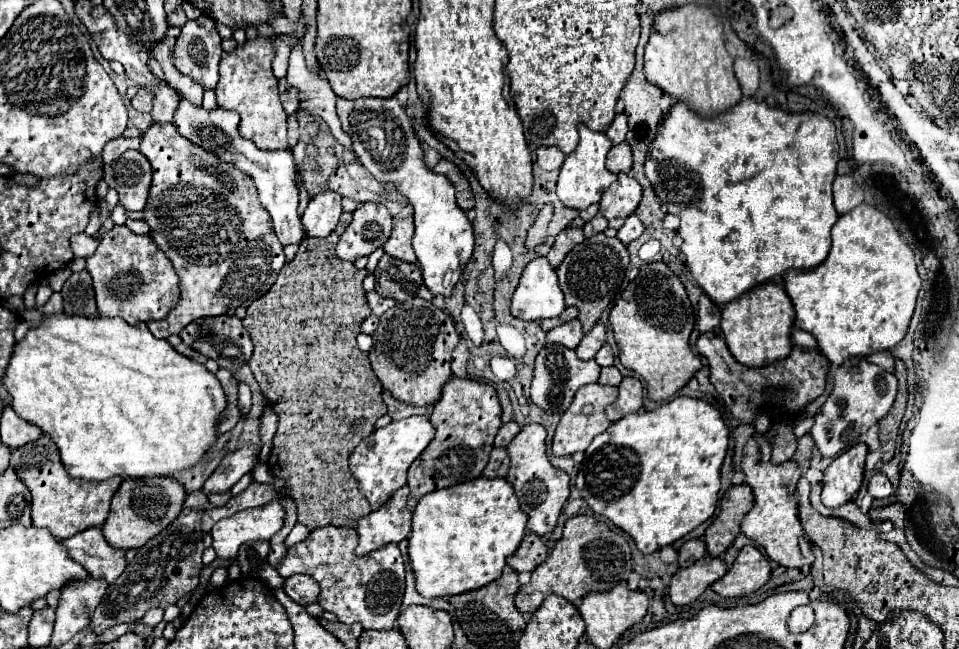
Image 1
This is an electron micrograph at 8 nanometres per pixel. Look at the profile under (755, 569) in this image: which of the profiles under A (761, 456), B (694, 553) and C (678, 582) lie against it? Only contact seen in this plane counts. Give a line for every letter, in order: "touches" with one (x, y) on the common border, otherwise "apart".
A: touches (767, 556)
B: apart
C: touches (719, 578)

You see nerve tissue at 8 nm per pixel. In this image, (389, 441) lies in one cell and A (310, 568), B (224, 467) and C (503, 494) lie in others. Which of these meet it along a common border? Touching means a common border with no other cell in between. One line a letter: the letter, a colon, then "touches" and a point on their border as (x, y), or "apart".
A: apart
B: apart
C: apart

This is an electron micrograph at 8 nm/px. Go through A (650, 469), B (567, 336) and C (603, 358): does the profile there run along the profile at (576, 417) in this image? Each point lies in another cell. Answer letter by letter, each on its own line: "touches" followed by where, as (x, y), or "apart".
A: touches (597, 435)
B: apart
C: apart

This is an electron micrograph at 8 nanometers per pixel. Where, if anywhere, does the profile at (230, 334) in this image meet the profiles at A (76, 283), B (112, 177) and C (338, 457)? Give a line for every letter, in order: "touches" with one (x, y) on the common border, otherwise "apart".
A: apart
B: apart
C: touches (250, 338)

